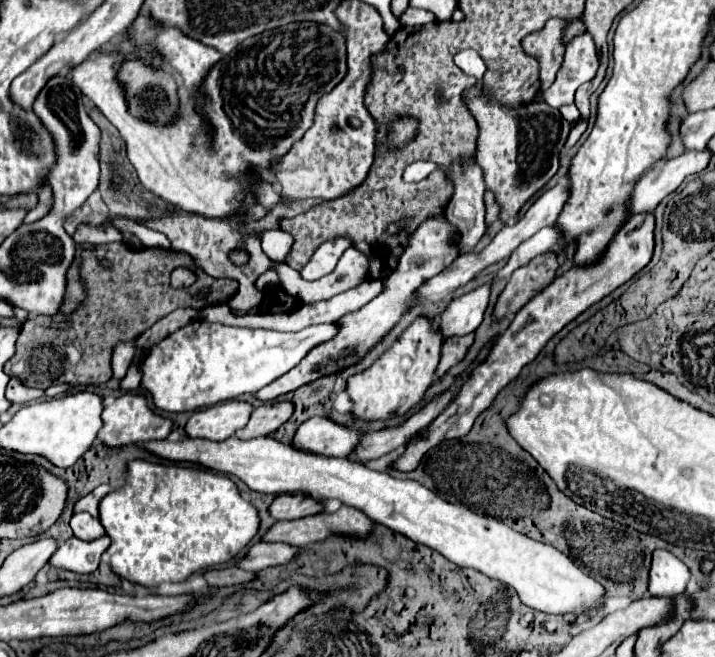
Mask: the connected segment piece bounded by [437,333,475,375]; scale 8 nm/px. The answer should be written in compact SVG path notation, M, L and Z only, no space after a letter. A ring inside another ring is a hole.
M469 333L469 335L453 335L453 337L449 337L449 339L443 343L441 363L439 363L437 375L443 375L447 369L451 369L457 361L461 361L461 359L465 357L467 349L469 349L471 343L473 343L473 335L475 335L475 333Z

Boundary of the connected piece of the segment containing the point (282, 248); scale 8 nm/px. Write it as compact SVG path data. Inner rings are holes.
M279 229L266 230L261 236L261 248L263 252L273 261L286 259L291 246L294 243L293 237L283 231L283 242L277 242L282 232Z

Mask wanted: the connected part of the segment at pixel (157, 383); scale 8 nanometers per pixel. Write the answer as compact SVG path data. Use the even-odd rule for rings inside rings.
M195 319L149 351L141 363L141 385L153 395L155 405L163 411L195 411L219 401L237 399L243 393L257 393L261 387L285 375L313 347L329 341L335 333L337 323L319 323L297 333L281 333Z

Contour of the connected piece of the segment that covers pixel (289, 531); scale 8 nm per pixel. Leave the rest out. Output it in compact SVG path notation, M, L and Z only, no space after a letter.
M341 507L335 513L319 513L313 517L303 517L295 521L277 521L265 535L263 541L289 543L295 547L305 547L309 543L321 541L331 533L365 537L371 531L373 521L353 507Z

